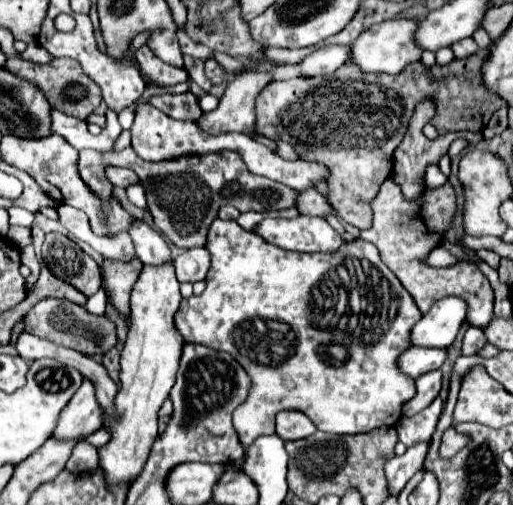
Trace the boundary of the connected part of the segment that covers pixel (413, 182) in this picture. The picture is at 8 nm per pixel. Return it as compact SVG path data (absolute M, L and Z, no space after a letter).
M423 101L419 103L419 107L415 109L413 117L411 117L411 125L409 131L403 139L403 143L395 149L395 167L391 173L391 179L395 179L395 183L399 183L403 197L405 199L415 199L415 195L419 195L419 191L423 191L423 181L425 181L425 171L429 165L437 165L439 159L448 152L449 145L458 138L466 139L470 145L475 145L483 139L482 133L473 133L470 131L452 132L431 140L423 135L423 125L431 121L435 113L435 105L431 101Z

